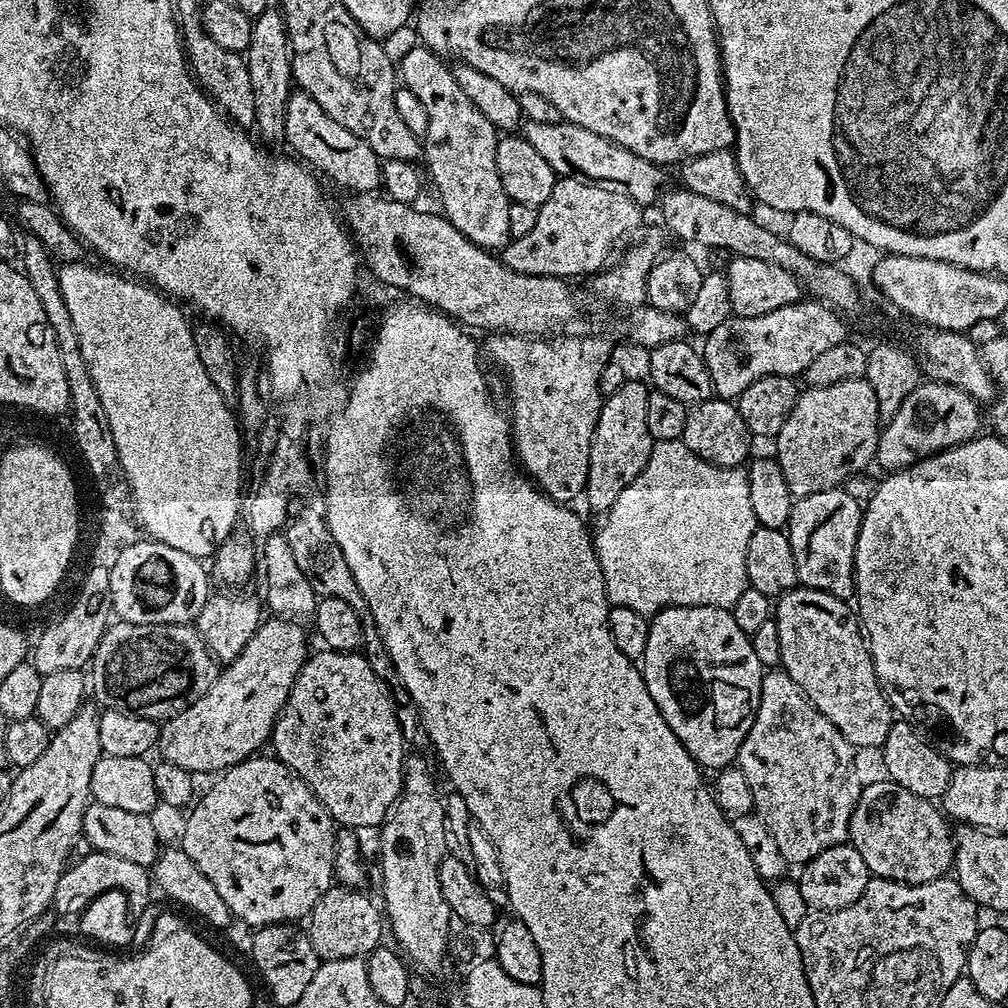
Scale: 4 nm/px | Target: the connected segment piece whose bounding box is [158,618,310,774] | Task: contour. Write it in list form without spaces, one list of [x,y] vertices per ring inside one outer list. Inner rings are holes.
[[[288,618],[265,619],[254,638],[246,642],[242,654],[238,654],[238,658],[219,669],[210,690],[206,690],[206,694],[202,694],[193,704],[186,706],[186,710],[174,714],[160,724],[159,755],[174,762],[174,766],[182,766],[182,770],[193,774],[220,774],[236,764],[241,764],[248,757],[257,755],[263,749],[260,747],[269,743],[276,717],[284,709],[284,703],[298,678],[300,667],[310,655],[308,636],[300,624],[303,623],[293,622]]]

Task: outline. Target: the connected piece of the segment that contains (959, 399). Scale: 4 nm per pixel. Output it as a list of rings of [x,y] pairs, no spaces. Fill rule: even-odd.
[[[925,379],[906,398],[906,402],[898,406],[898,414],[894,414],[894,418],[890,418],[881,427],[875,463],[881,464],[888,472],[897,472],[899,468],[909,468],[914,462],[925,460],[928,456],[933,456],[935,452],[945,452],[947,448],[964,444],[968,440],[975,440],[982,432],[982,408],[981,412],[980,408],[981,405],[974,397],[956,386]]]

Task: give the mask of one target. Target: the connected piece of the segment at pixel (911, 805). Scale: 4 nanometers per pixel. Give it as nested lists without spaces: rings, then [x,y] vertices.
[[[881,778],[873,784],[865,783],[861,787],[854,812],[850,814],[848,840],[858,850],[858,854],[862,854],[862,862],[866,862],[873,877],[893,880],[899,884],[925,884],[941,879],[947,873],[944,871],[952,868],[954,832],[951,827],[948,829],[947,823],[949,824],[949,821],[945,813],[933,801],[918,798],[894,781]]]

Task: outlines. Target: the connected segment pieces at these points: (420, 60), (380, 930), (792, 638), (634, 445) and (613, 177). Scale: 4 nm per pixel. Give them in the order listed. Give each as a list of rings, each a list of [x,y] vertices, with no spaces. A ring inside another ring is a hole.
[[[417,46],[406,54],[406,58],[398,61],[398,76],[403,87],[414,90],[414,95],[422,98],[422,106],[426,106],[426,118],[430,118],[430,126],[426,126],[426,134],[422,137],[422,160],[428,163],[427,175],[430,184],[436,187],[440,195],[440,204],[443,215],[455,226],[458,231],[470,242],[479,248],[502,250],[512,239],[510,234],[510,201],[506,190],[502,190],[502,178],[498,178],[496,165],[496,142],[498,129],[476,109],[474,102],[466,98],[462,86],[454,82],[451,67],[429,48]]]
[[[333,886],[318,898],[318,902],[314,902],[306,917],[306,931],[310,946],[314,946],[314,954],[321,962],[355,956],[364,958],[381,947],[383,940],[380,939],[386,936],[386,920],[381,905],[360,891],[364,890],[356,886]]]
[[[797,586],[779,597],[774,604],[774,619],[778,626],[780,664],[788,677],[800,687],[801,692],[817,710],[851,742],[853,748],[883,749],[886,734],[894,723],[894,709],[884,697],[874,670],[868,642],[864,638],[857,613],[845,601],[834,598],[822,590]]]
[[[625,379],[624,385],[614,394],[603,397],[598,422],[594,426],[594,438],[590,442],[590,466],[588,467],[588,504],[597,514],[603,514],[614,506],[614,501],[644,472],[646,462],[652,456],[653,439],[646,430],[646,402],[649,385],[643,379]]]
[[[563,119],[558,122],[548,123],[527,122],[523,125],[522,135],[526,142],[530,142],[530,146],[534,146],[535,152],[549,164],[550,170],[556,172],[557,177],[564,178],[569,173],[572,173],[589,182],[599,182],[605,186],[615,186],[639,206],[647,206],[646,204],[652,203],[652,205],[655,205],[665,191],[665,169],[661,165],[650,162],[638,154],[634,154],[634,150],[626,150],[626,146],[618,146],[618,142],[610,142],[610,138],[602,138],[598,134],[594,134],[594,130],[586,130],[586,126],[569,124]]]

